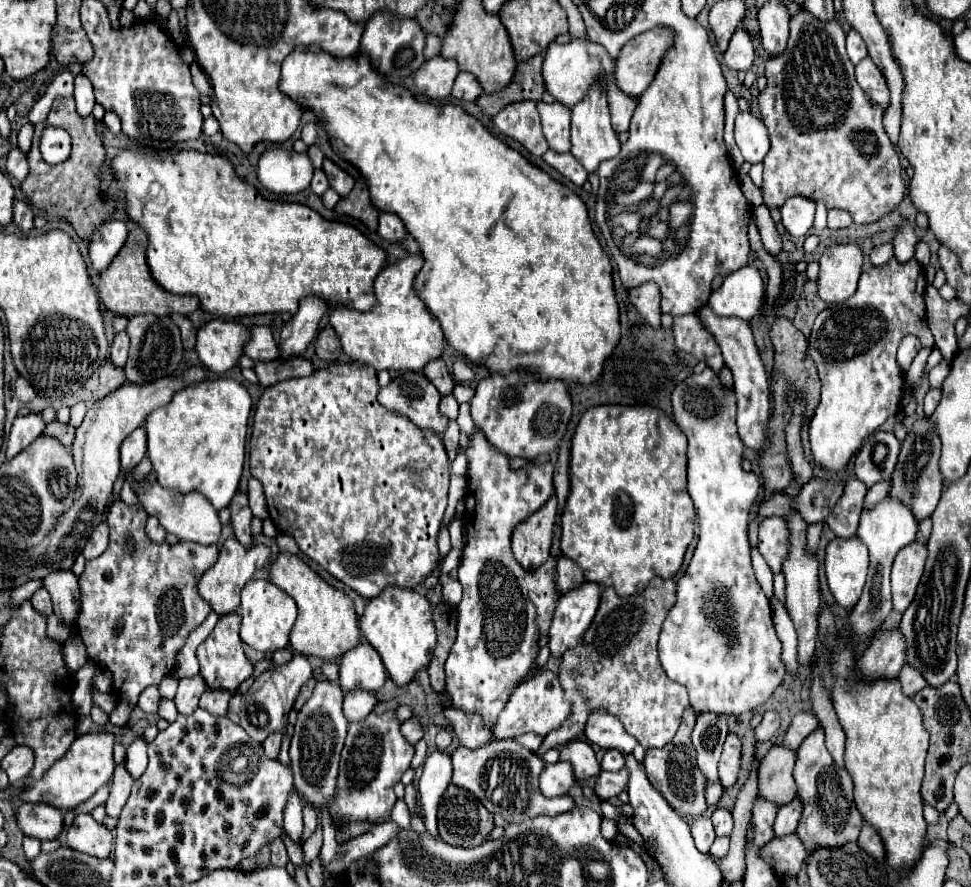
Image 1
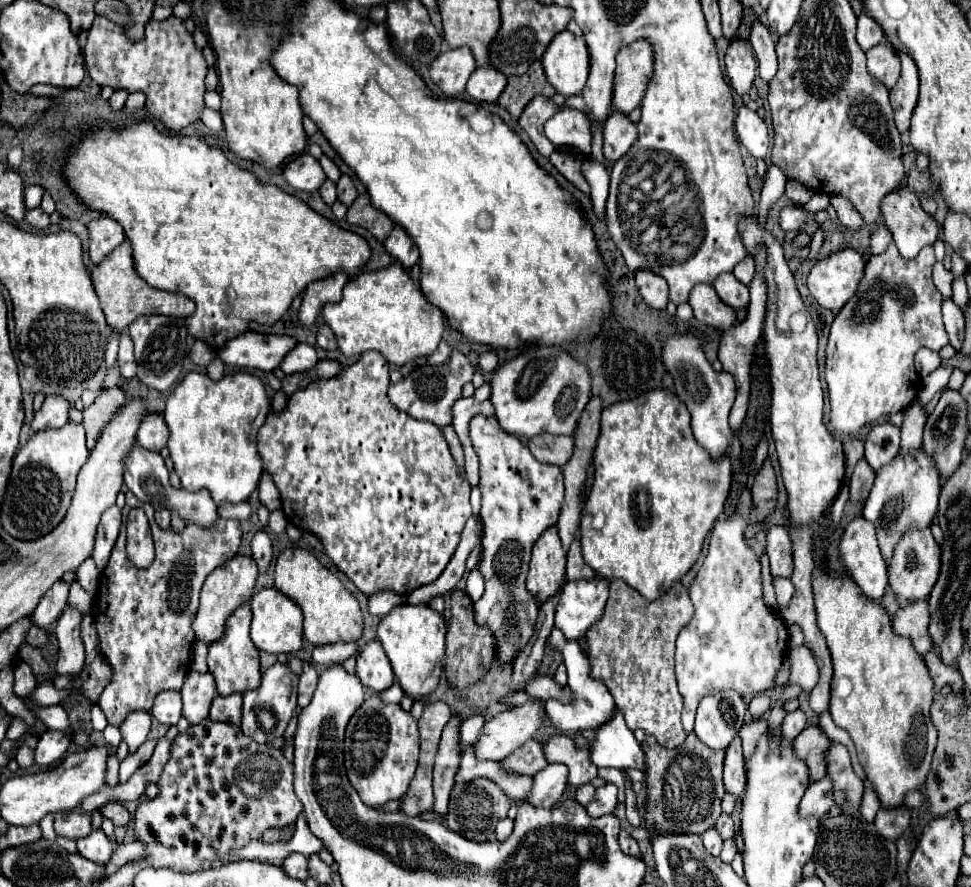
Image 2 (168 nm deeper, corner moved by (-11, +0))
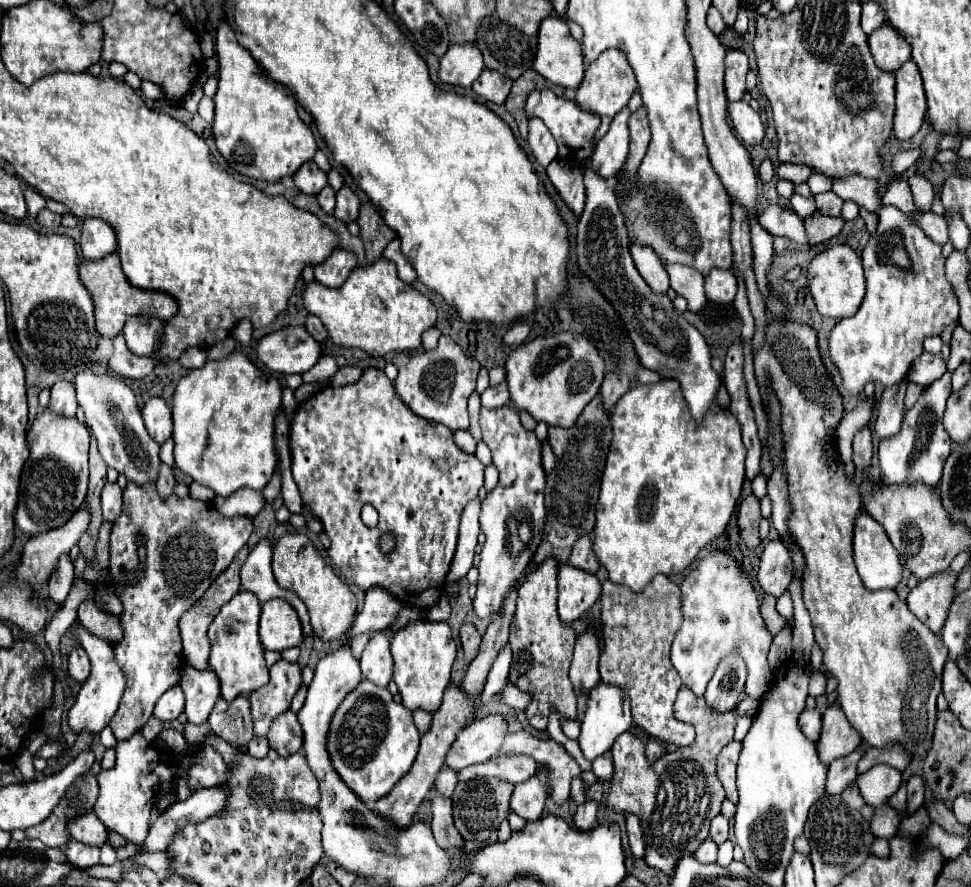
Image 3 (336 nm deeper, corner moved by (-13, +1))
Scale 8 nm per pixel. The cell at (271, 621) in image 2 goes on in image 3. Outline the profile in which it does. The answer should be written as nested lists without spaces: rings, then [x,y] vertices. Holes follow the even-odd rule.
[[[272,599],[262,605],[260,639],[268,651],[284,651],[302,643],[304,635],[300,619],[290,603],[284,599]]]

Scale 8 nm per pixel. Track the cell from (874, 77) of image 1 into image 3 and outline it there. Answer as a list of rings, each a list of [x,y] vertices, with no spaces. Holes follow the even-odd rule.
[[[888,23],[872,31],[872,35],[868,35],[868,43],[876,65],[884,71],[898,71],[910,59],[912,49],[908,47],[908,41],[900,33],[892,31]]]

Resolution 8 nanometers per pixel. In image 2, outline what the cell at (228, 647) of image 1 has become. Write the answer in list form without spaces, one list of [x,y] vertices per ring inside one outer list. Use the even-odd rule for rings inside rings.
[[[248,604],[236,608],[236,612],[226,622],[226,632],[222,634],[222,638],[210,644],[208,666],[212,676],[216,678],[216,688],[222,696],[230,696],[234,692],[244,694],[248,690],[258,688],[262,674],[260,674],[260,662],[258,662],[258,648],[250,640],[250,620],[252,620],[252,612]]]

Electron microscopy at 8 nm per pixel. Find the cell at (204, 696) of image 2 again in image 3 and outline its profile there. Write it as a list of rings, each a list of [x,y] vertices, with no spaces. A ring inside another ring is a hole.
[[[190,665],[180,671],[180,687],[186,695],[186,717],[190,723],[200,725],[208,719],[214,703],[220,699],[220,685],[214,671],[198,671]]]

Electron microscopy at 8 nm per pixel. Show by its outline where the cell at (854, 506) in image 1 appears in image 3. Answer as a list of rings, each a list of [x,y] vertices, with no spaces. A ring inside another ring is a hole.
[[[864,425],[862,429],[858,429],[858,433],[854,435],[852,449],[854,449],[852,463],[856,465],[856,469],[868,471],[870,459],[872,459],[872,431],[868,429],[868,425]]]

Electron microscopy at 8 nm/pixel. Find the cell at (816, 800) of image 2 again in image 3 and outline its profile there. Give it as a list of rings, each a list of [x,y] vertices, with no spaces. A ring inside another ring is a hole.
[[[854,749],[852,753],[836,759],[830,763],[830,771],[828,771],[828,779],[826,779],[826,793],[830,795],[840,795],[848,785],[852,785],[856,781],[856,765],[862,759],[864,751]]]

